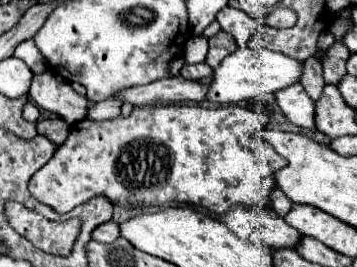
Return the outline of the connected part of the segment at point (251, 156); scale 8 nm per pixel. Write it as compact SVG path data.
M142 106L142 108L134 108L132 114L128 118L112 118L112 120L102 120L102 122L92 122L92 120L80 120L70 128L70 134L66 138L66 142L58 148L58 152L30 178L28 182L28 190L30 194L38 200L44 202L48 206L52 206L56 212L70 212L74 206L88 202L94 194L102 194L106 198L110 198L110 202L118 202L120 206L128 208L128 206L168 206L168 204L198 204L208 208L214 214L222 214L228 212L228 208L232 208L234 204L246 204L246 206L256 206L256 208L266 208L270 206L268 194L270 190L276 186L274 182L274 172L280 170L282 166L286 166L286 160L282 156L278 156L274 152L274 148L270 144L262 144L258 142L256 134L260 128L266 126L266 118L248 110L248 108L238 108L238 106L218 106L218 108L204 108L204 106Z

